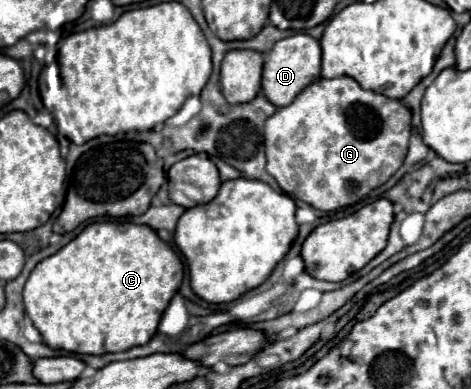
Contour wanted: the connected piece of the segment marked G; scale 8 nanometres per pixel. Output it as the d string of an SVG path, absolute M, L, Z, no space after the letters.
M340 76L340 78L332 78L332 80L326 80L326 78L320 78L316 80L314 84L310 84L308 88L304 88L292 104L284 106L284 108L278 108L276 114L272 114L266 124L264 124L264 148L266 148L266 170L270 176L276 178L278 186L290 194L292 198L298 198L298 200L304 200L306 204L318 208L318 210L338 210L338 208L344 208L344 206L350 206L354 202L358 202L360 198L364 198L368 192L372 192L374 188L382 186L384 182L388 182L388 178L402 166L404 162L404 156L408 152L408 140L410 140L410 110L400 102L400 100L392 100L384 94L378 94L378 92L372 92L372 90L362 90L360 84L350 78L350 76Z

